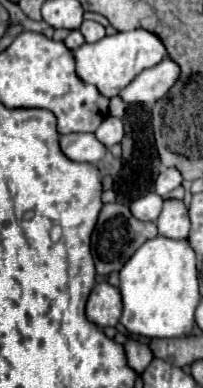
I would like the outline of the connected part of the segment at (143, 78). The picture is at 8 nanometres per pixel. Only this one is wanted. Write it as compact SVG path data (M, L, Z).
M166 57L158 65L144 69L126 89L122 89L120 97L124 103L156 103L166 97L172 85L180 79L180 65Z

